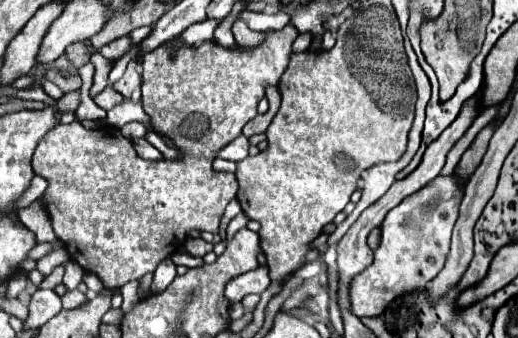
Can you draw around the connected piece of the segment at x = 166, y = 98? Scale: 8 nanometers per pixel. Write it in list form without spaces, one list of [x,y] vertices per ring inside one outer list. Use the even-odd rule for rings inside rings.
[[[287,24],[279,32],[269,32],[265,42],[257,48],[227,50],[215,40],[209,40],[201,48],[175,50],[175,60],[169,58],[173,52],[169,44],[143,56],[141,104],[151,120],[151,128],[173,140],[179,150],[177,160],[141,160],[135,154],[131,140],[111,126],[85,130],[79,122],[59,124],[39,140],[33,154],[33,170],[47,180],[43,206],[51,220],[53,232],[65,244],[71,260],[85,272],[95,274],[103,282],[105,290],[117,290],[129,280],[139,280],[147,272],[155,272],[161,260],[183,248],[191,230],[217,234],[221,214],[237,196],[239,184],[235,174],[213,170],[213,160],[217,158],[217,152],[235,140],[243,126],[257,116],[257,102],[265,96],[267,84],[279,82],[283,70],[287,68],[287,58],[295,38],[295,30]],[[187,118],[203,118],[207,126],[195,126],[195,134],[183,134],[183,130],[191,130],[191,126],[183,126]]]

